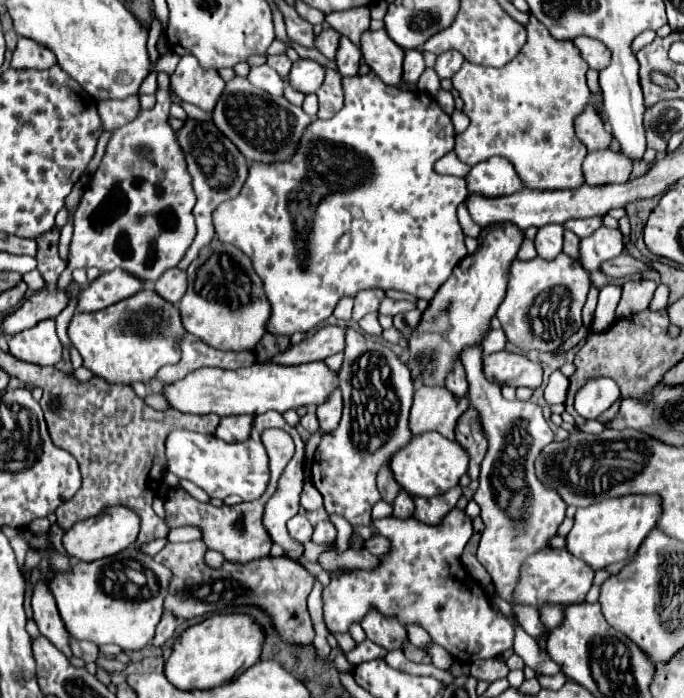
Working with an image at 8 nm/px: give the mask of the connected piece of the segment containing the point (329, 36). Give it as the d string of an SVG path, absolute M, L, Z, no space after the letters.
M326 28L322 30L320 36L316 36L316 48L318 52L322 52L328 60L336 58L336 50L340 44L340 34L334 28Z

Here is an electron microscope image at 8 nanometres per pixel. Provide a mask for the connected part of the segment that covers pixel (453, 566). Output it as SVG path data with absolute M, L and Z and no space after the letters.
M450 510L438 526L394 516L378 518L372 526L392 542L392 552L382 558L378 570L354 570L324 588L324 620L330 632L348 632L350 624L360 622L370 606L376 606L382 614L396 614L402 624L418 622L436 644L460 662L496 658L512 648L516 624L492 608L486 592L458 560L472 536L472 520L462 510Z

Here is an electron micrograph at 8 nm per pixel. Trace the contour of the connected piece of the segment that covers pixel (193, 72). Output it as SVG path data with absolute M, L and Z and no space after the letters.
M182 56L180 64L170 76L170 82L174 92L184 102L196 104L206 112L212 112L212 108L216 106L216 100L220 98L226 86L226 82L220 78L218 72L200 68L194 56Z

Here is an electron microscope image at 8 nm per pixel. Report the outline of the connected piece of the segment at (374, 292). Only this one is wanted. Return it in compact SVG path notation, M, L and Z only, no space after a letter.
M368 288L368 290L362 290L356 294L354 298L354 312L352 312L352 320L358 322L362 316L370 314L370 312L378 312L378 306L380 302L386 298L384 290L378 290L378 288Z

